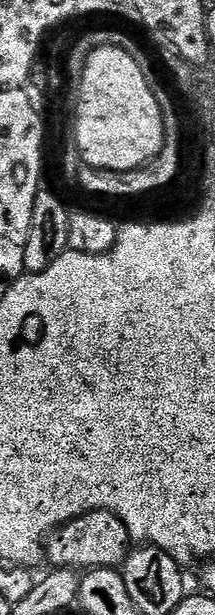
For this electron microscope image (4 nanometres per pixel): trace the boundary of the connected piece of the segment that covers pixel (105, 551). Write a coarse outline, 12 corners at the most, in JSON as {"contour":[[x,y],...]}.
{"contour":[[89,512],[54,529],[44,556],[54,568],[125,564],[128,526]]}

